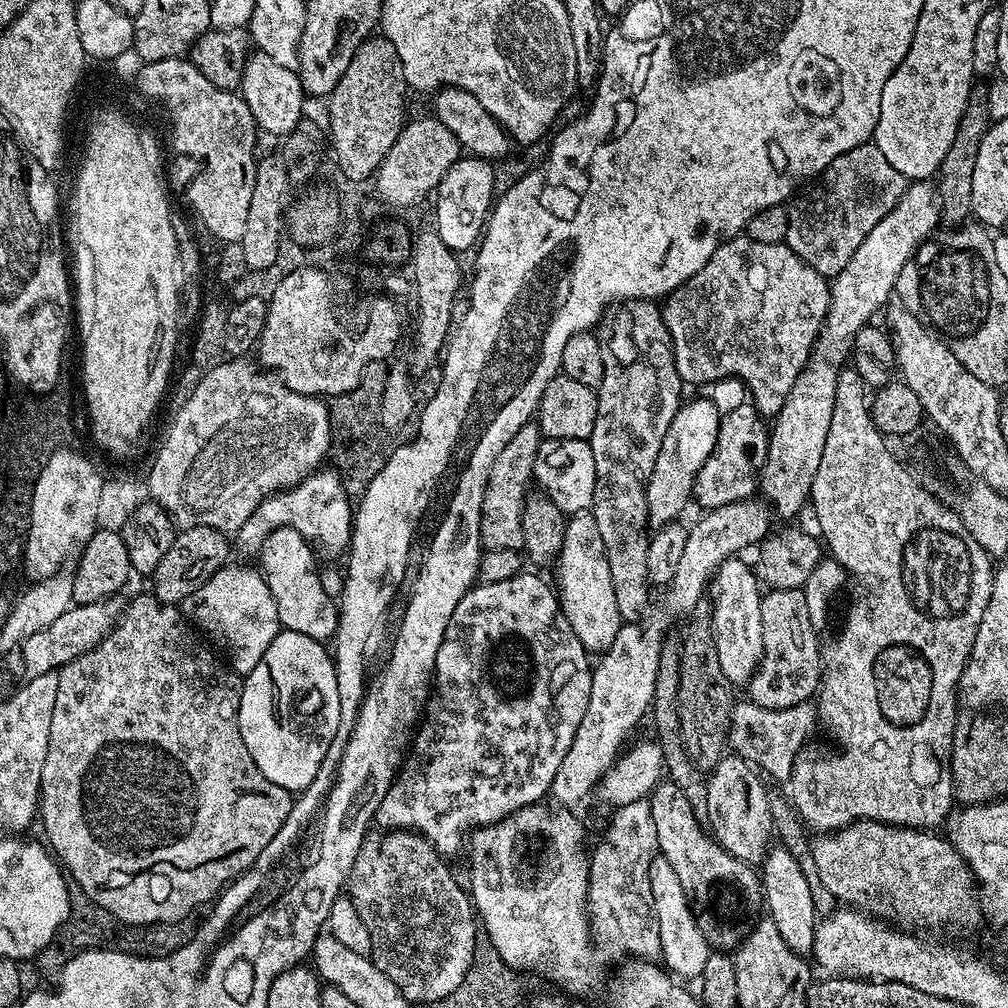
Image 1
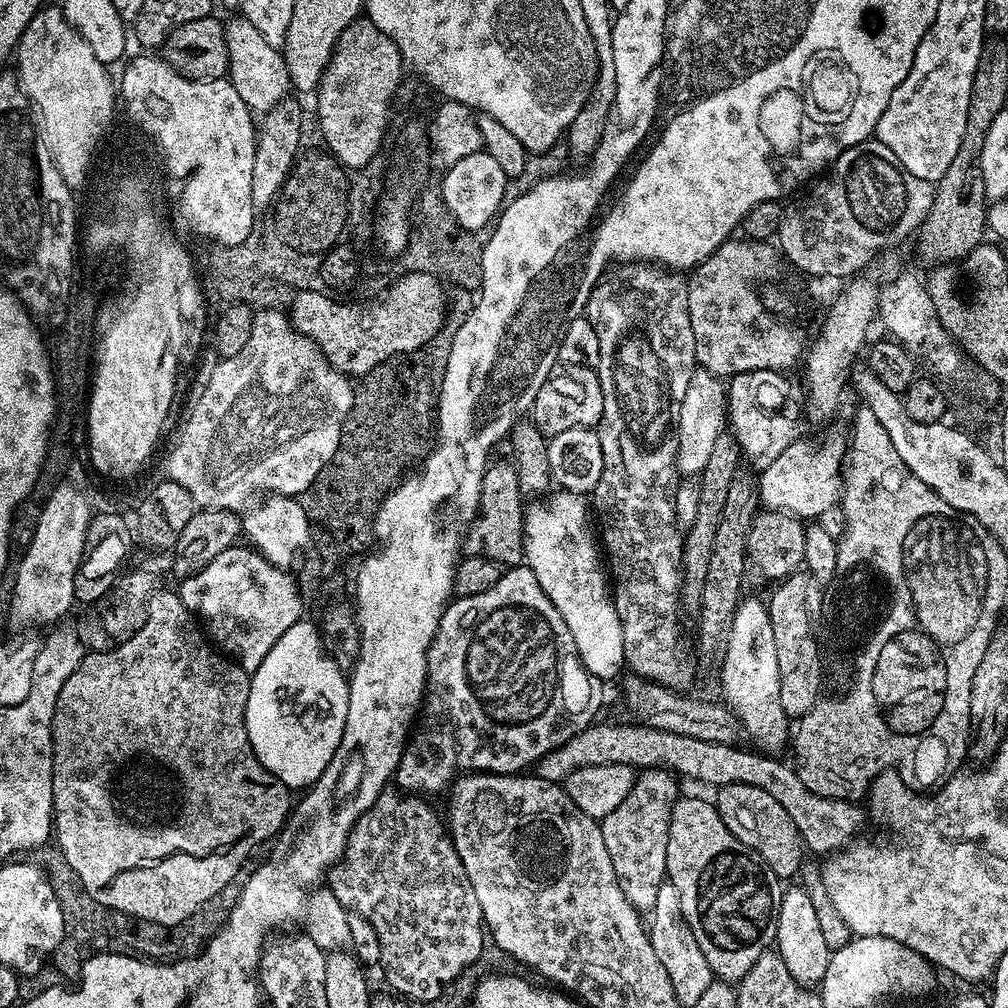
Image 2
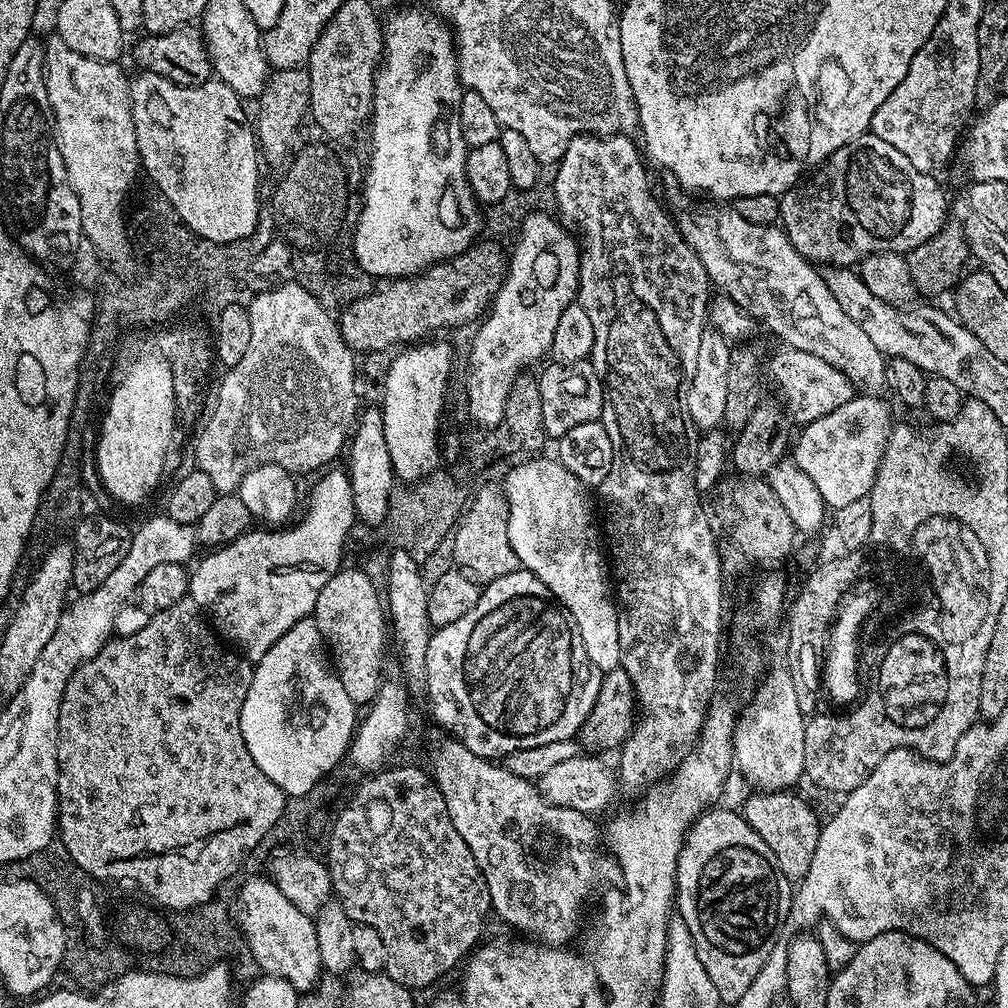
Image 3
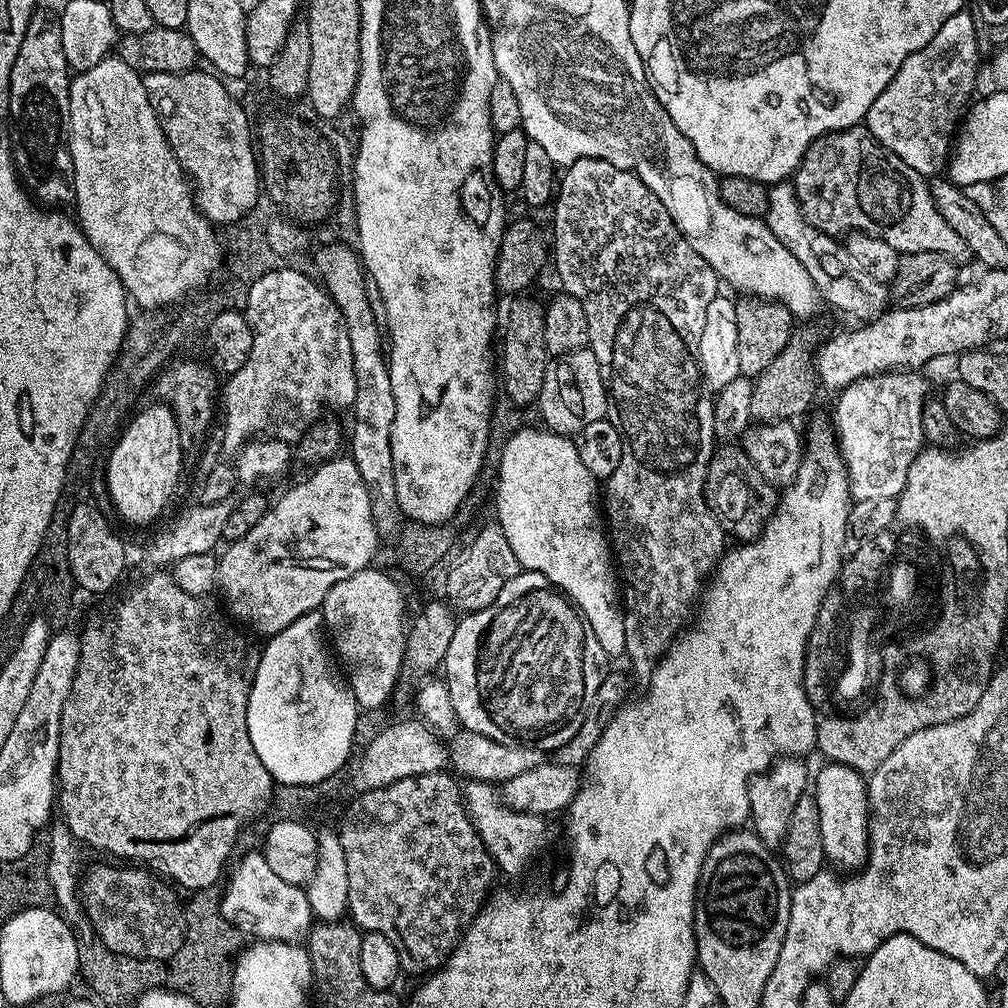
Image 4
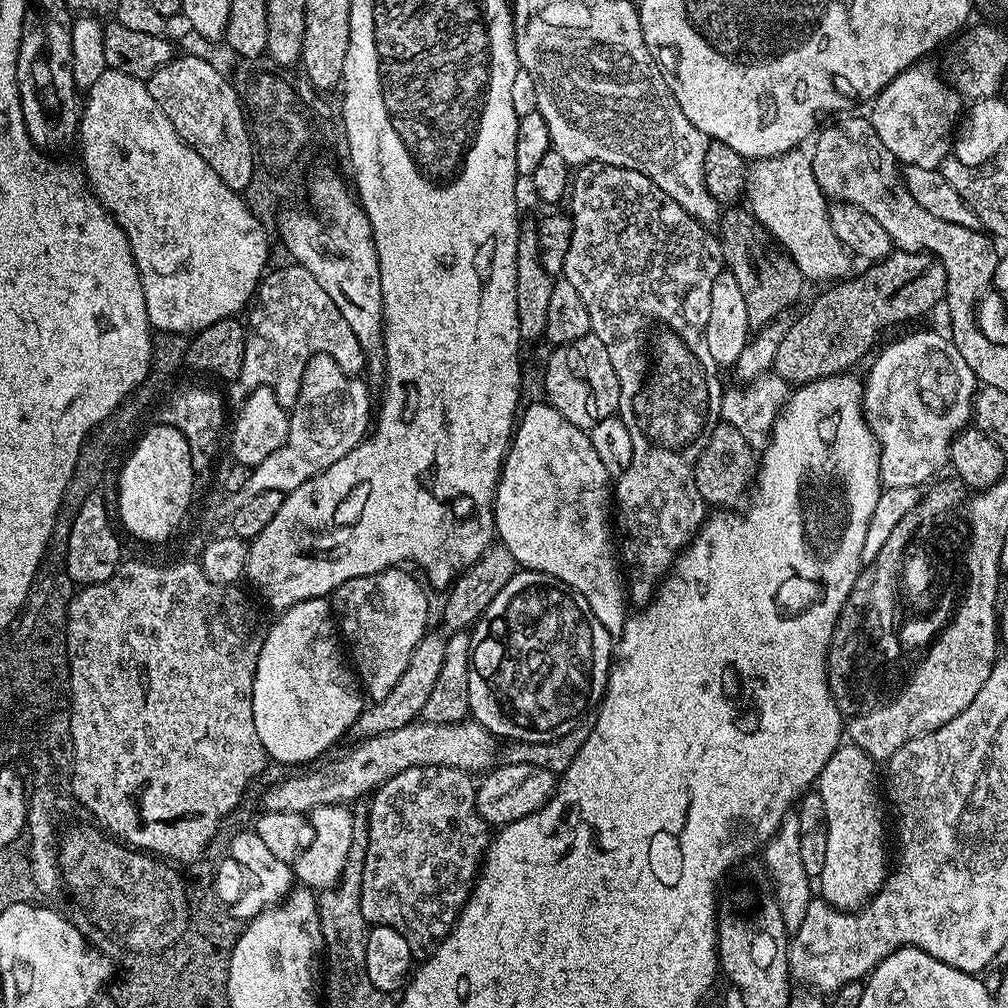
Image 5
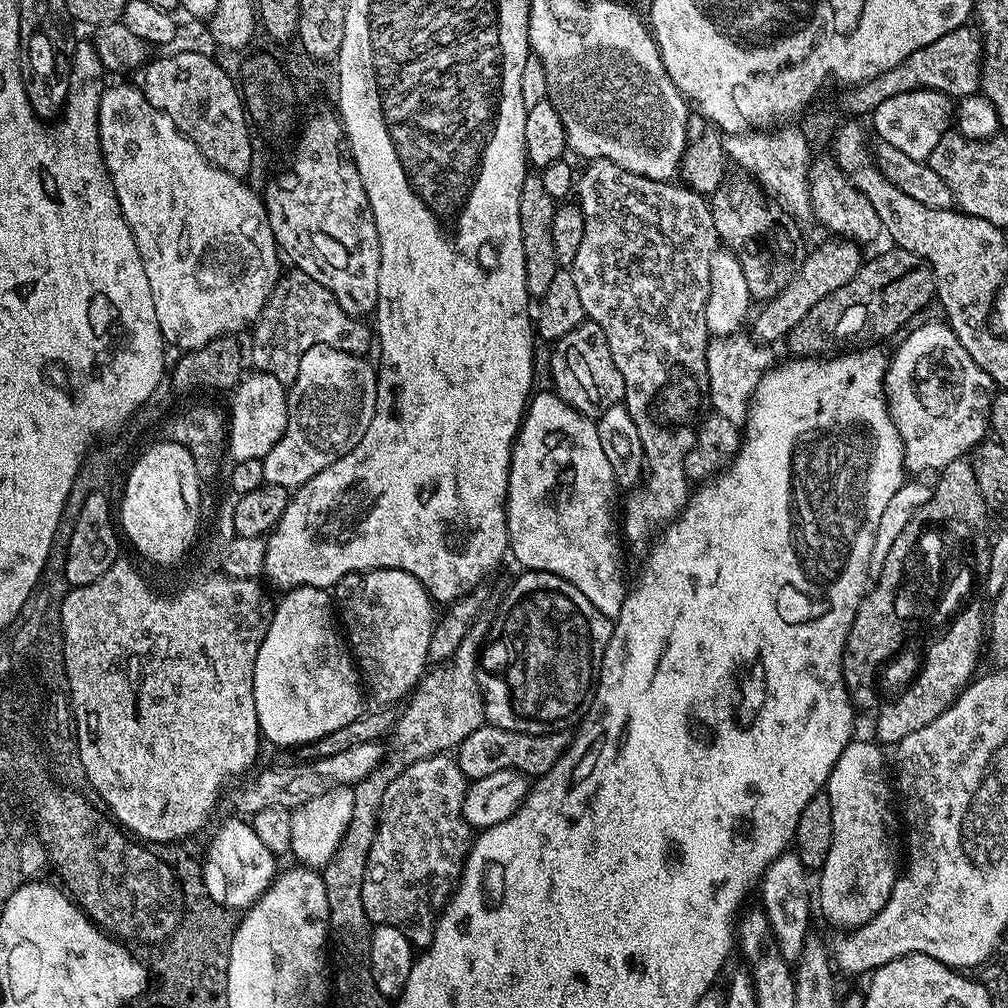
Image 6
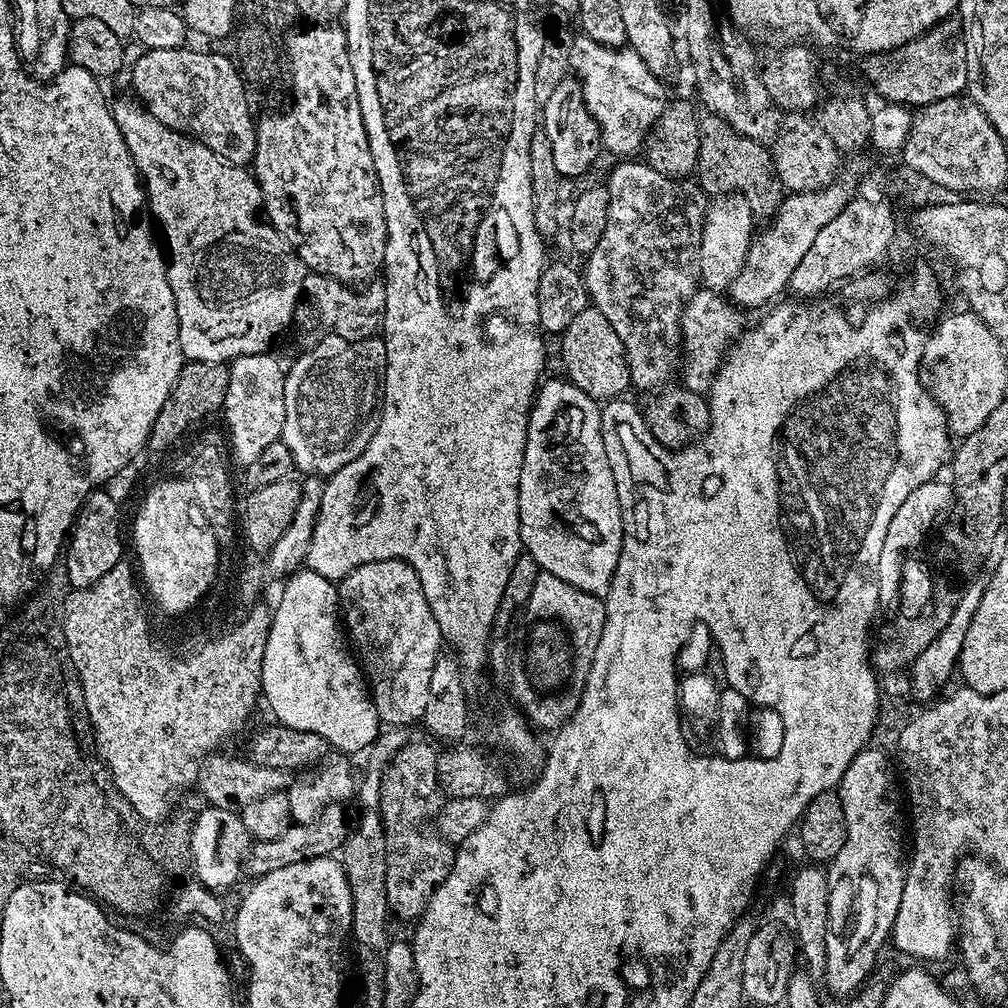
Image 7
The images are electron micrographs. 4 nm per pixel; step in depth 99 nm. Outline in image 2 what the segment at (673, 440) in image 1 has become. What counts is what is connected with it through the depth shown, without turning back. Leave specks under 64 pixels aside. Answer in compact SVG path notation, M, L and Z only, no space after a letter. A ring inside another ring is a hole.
M705 370L693 371L690 386L686 386L686 398L682 398L680 419L674 429L674 468L677 473L681 472L681 477L692 478L699 474L706 462L710 462L715 440L726 431L729 408L725 401L725 391L721 377L713 376Z

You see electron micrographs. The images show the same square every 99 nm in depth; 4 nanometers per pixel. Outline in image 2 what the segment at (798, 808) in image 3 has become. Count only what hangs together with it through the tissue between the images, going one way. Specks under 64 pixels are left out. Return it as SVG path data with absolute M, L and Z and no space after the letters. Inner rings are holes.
M726 784L717 792L720 793L714 796L714 803L730 834L750 846L750 850L762 854L766 866L770 866L776 876L795 877L806 858L806 849L790 814L782 810L780 803L775 798L770 798L766 790L749 784Z

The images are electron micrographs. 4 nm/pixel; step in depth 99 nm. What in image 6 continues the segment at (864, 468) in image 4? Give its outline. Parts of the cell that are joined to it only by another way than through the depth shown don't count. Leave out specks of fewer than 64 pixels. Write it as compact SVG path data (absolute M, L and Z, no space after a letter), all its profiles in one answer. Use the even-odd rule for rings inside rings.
M947 323L919 324L901 342L900 349L891 353L888 373L885 376L886 395L896 429L904 442L904 461L909 473L928 472L931 468L939 470L952 460L961 459L968 451L972 452L989 431L994 399L994 385L990 374L982 370L978 362L974 362L974 358L966 352Z

